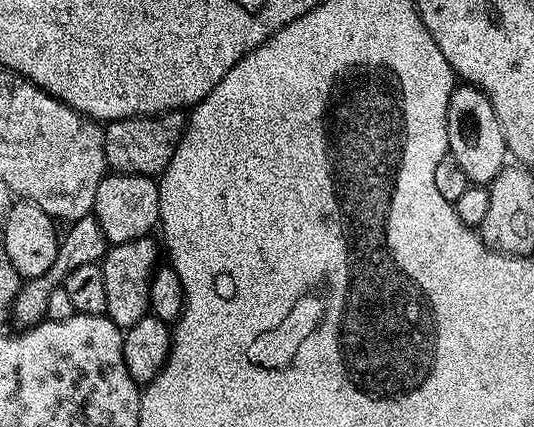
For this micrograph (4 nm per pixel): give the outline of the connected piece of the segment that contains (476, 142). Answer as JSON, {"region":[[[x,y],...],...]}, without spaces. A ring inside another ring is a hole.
{"region":[[[457,83],[450,94],[448,151],[458,166],[466,170],[468,181],[476,186],[491,184],[492,179],[506,167],[508,147],[498,122],[498,114],[494,114],[494,106],[490,106],[490,98],[486,98],[484,91],[472,84]]]}

